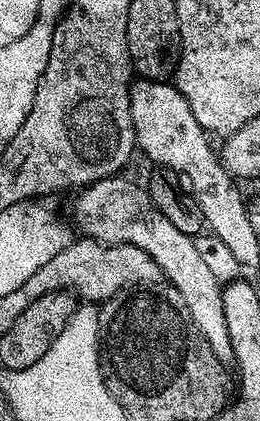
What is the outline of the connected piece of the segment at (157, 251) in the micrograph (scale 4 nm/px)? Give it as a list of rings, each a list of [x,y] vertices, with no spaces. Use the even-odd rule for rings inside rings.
[[[111,177],[91,183],[77,192],[74,199],[74,223],[83,236],[96,239],[100,243],[131,243],[139,247],[156,261],[165,282],[170,282],[182,298],[181,306],[192,326],[212,345],[221,363],[231,364],[235,360],[232,337],[228,337],[228,321],[224,321],[223,284],[218,283],[208,260],[202,256],[191,236],[180,233],[164,213],[154,208],[150,193],[145,186],[133,183],[123,177]]]

